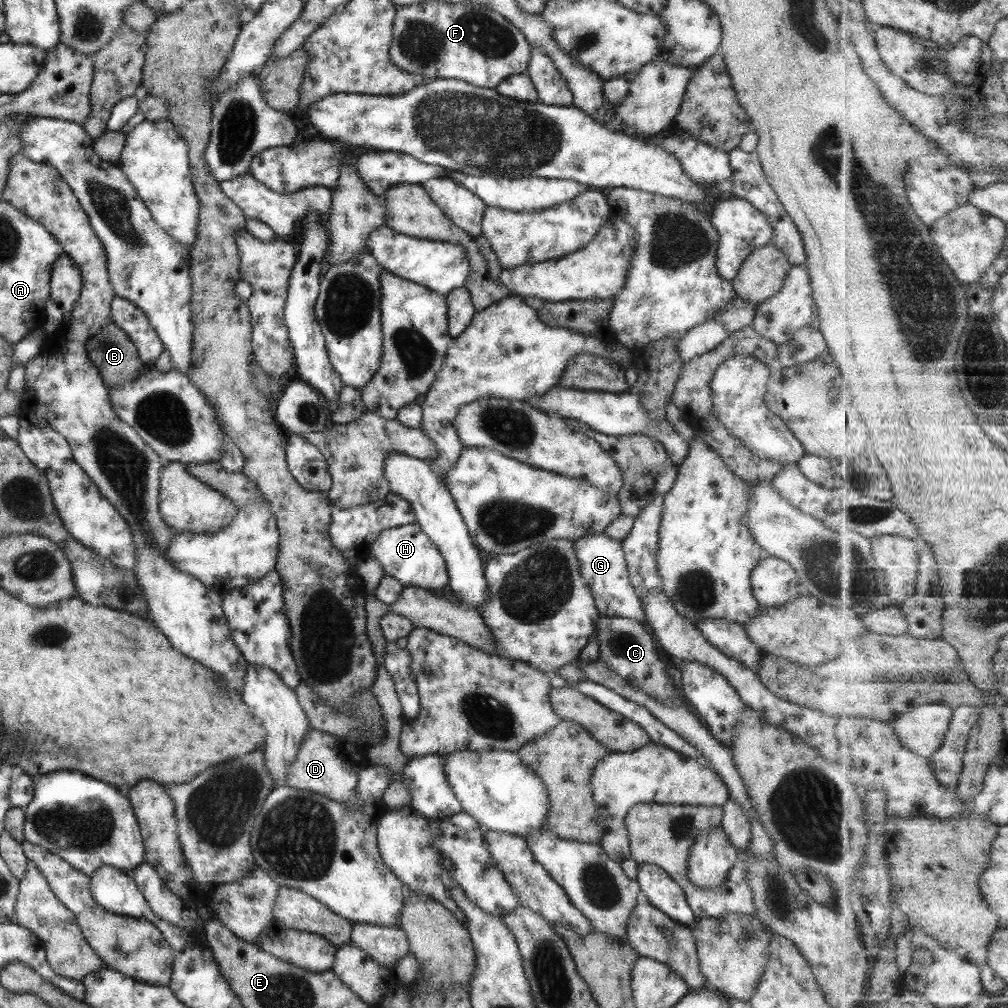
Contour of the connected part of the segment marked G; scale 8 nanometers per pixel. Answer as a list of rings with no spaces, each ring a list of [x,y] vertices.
[[[605,533],[584,535],[573,543],[575,556],[580,562],[581,580],[583,580],[598,614],[605,617],[619,617],[633,621],[643,621],[644,613],[637,591],[627,578],[627,565],[620,541],[609,538]]]

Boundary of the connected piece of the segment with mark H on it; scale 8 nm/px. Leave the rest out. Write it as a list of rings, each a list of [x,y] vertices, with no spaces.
[[[415,523],[382,530],[370,544],[367,555],[378,561],[379,566],[382,566],[384,575],[391,576],[391,578],[397,580],[403,587],[415,586],[429,592],[445,592],[446,590],[448,575],[443,557],[433,542],[427,538],[426,534],[423,534],[419,525]]]

